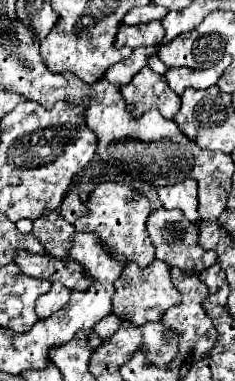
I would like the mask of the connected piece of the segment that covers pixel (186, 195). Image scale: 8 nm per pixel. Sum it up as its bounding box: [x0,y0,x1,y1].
[157,179,199,223]

